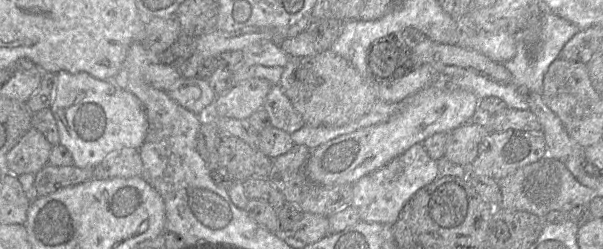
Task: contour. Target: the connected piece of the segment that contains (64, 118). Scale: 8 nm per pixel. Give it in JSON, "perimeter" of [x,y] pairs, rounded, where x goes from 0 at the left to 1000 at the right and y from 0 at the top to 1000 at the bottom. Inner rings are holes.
{"perimeter":[[[143,289],[93,293],[95,345],[83,426],[100,546],[100,578],[109,590],[131,675],[156,675],[179,622],[202,598],[231,598],[244,542],[245,486],[234,406],[217,369],[201,357],[187,321],[164,321]]]}

